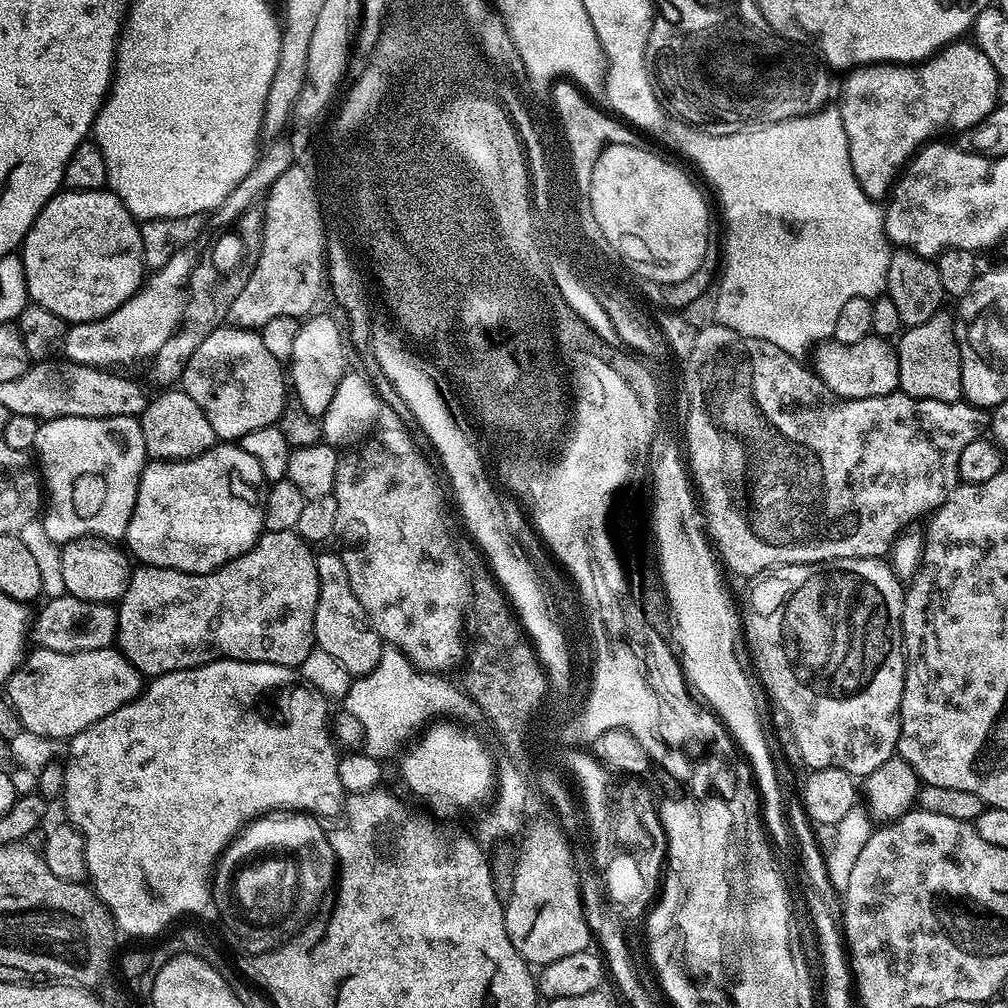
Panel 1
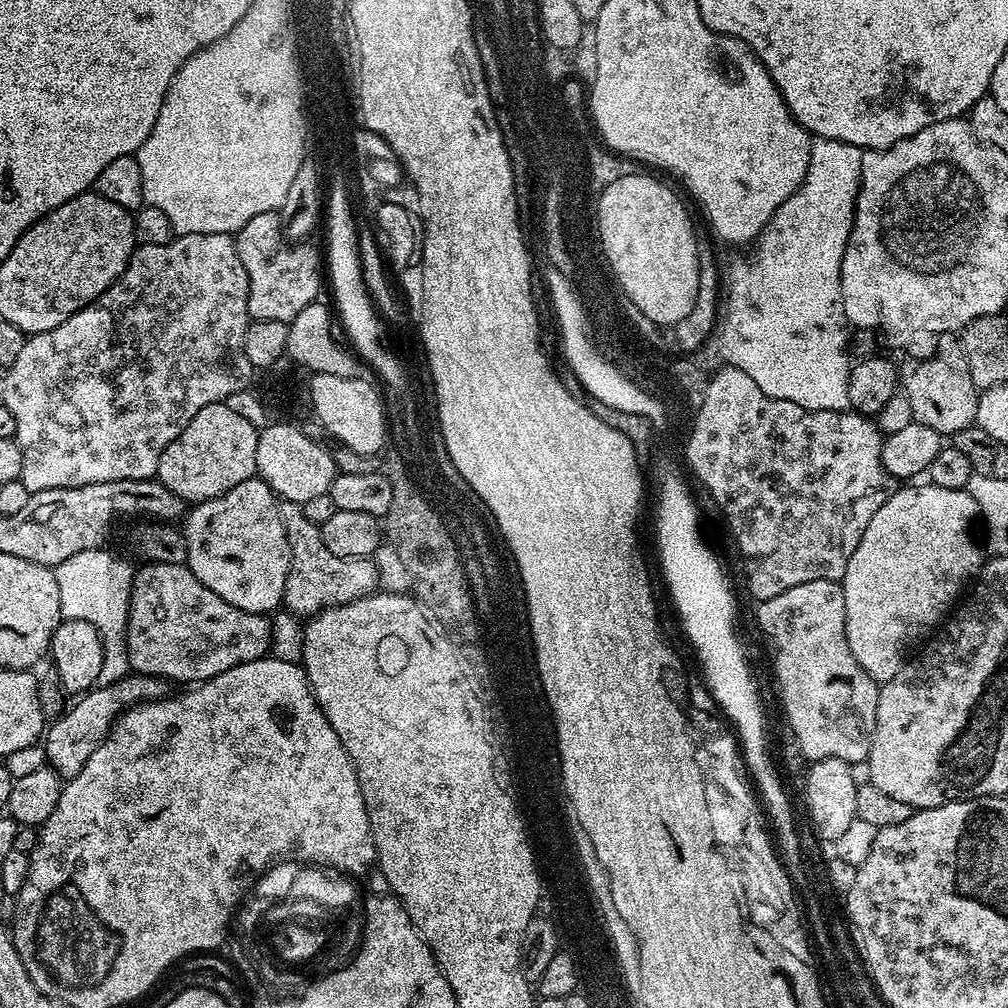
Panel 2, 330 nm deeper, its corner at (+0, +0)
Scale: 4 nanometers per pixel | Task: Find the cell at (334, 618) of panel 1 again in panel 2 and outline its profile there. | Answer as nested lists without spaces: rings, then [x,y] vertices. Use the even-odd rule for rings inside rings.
[[[287,502],[280,504],[280,521],[284,524],[284,529],[288,535],[288,545],[292,548],[292,561],[290,570],[286,574],[286,590],[284,591],[283,607],[291,612],[293,616],[301,618],[311,618],[319,612],[324,612],[328,608],[337,608],[343,604],[349,604],[355,600],[360,600],[363,596],[371,596],[377,591],[380,583],[380,575],[376,569],[375,559],[358,557],[338,557],[327,549],[321,536],[321,529],[310,518],[306,518],[303,507],[298,504]]]

